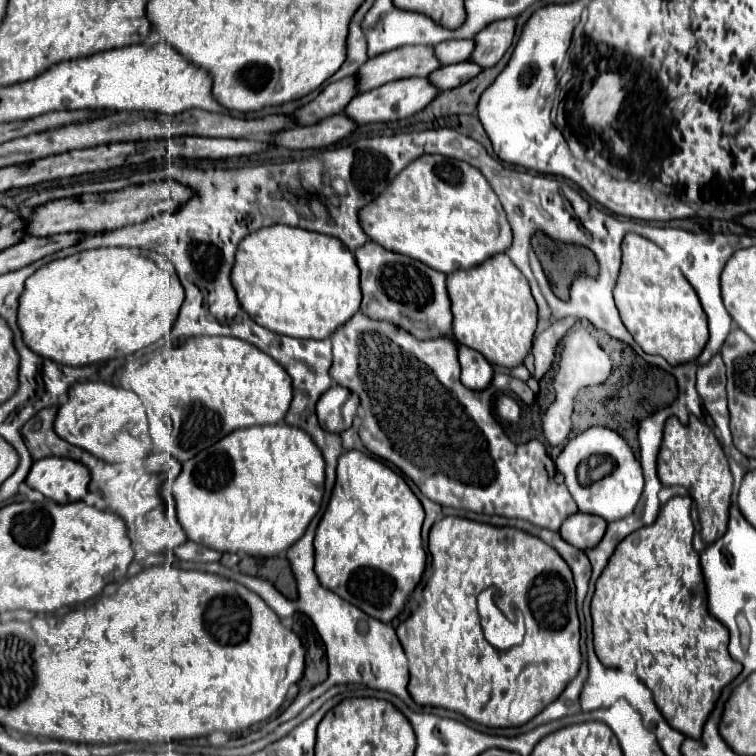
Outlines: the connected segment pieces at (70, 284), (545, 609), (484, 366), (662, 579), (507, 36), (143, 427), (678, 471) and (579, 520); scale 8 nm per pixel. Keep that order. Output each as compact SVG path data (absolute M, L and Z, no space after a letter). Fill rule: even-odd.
M97 248L53 260L25 282L19 328L25 344L67 366L123 358L161 340L185 300L173 262L141 248Z
M447 516L433 524L429 532L429 552L433 556L433 574L425 586L423 602L397 628L397 636L405 648L411 670L411 698L421 706L439 706L465 714L469 720L491 728L523 726L547 704L557 700L581 668L583 658L579 650L575 584L567 562L553 546L545 544L541 538L525 534L523 530L479 524L459 516ZM491 586L497 590L501 610L509 618L513 618L515 610L525 618L525 640L509 650L497 650L491 646L481 630L477 596Z
M457 342L459 350L459 366L461 366L461 382L471 390L485 390L493 378L493 368L477 350L463 346Z
M675 496L659 512L651 526L645 526L627 536L613 552L609 568L597 580L591 600L593 616L593 646L601 664L627 670L653 692L655 704L665 720L689 738L701 738L703 726L721 696L721 690L739 676L741 664L727 652L729 630L707 610L705 578L699 564L699 554L693 548L691 498Z
M497 20L489 24L485 32L479 32L475 36L477 52L473 52L471 62L483 68L495 66L511 48L513 36L515 36L515 20Z
M95 380L73 384L69 390L69 400L59 408L55 418L55 432L63 440L109 464L145 458L151 452L151 438L147 430L147 412L135 392Z
M675 416L667 420L657 472L663 486L683 486L689 490L689 496L697 504L701 520L701 536L707 544L713 544L727 532L733 476L721 444L717 442L713 430L705 422L697 420L695 416L691 416L689 426L683 426Z
M573 514L569 520L565 520L565 524L561 526L561 536L565 542L581 548L581 550L589 550L595 544L601 542L601 538L607 532L607 522L601 520L599 516L593 514Z

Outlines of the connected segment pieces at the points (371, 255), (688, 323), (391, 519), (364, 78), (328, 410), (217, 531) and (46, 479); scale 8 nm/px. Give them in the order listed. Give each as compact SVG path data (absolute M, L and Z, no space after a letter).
M367 242L355 250L355 260L361 270L363 302L361 312L373 320L391 322L419 340L453 338L451 300L445 286L445 274L425 266L419 260L401 256L381 248L377 242Z
M627 234L621 248L623 264L615 286L615 304L625 328L631 332L643 352L663 356L671 366L697 360L709 340L709 330L707 314L701 308L693 286L651 240L639 234Z
M349 450L337 466L337 482L329 506L315 534L315 574L325 588L337 592L343 600L381 622L391 622L399 616L405 602L421 582L427 554L421 544L421 526L425 510L409 484L393 468L359 450Z
M405 46L393 52L385 52L385 56L371 58L359 76L361 92L379 88L381 84L411 78L411 76L429 76L441 68L441 62L435 56L433 46Z
M331 386L317 402L317 416L321 428L327 432L343 432L351 428L357 416L359 396L345 386Z
M285 422L269 424L269 426L241 428L241 430L235 430L235 432L227 434L225 438L221 438L217 444L213 444L205 452L199 452L193 460L183 462L181 474L171 482L171 492L173 492L175 504L177 504L177 518L181 514L181 526L183 526L183 530L185 530L185 534L187 534L189 540L197 540L197 544L205 544L207 548L217 548L217 552L236 553L240 556L255 556L255 558L277 556L279 552L283 552L289 546L293 546L305 534L309 522L313 520L313 516L321 508L323 488L325 488L325 460L323 460L321 450L317 448L317 444L313 442L313 438L305 430L301 430L297 426L289 426Z
M49 456L31 466L25 484L59 504L79 502L87 494L89 470L75 460Z

